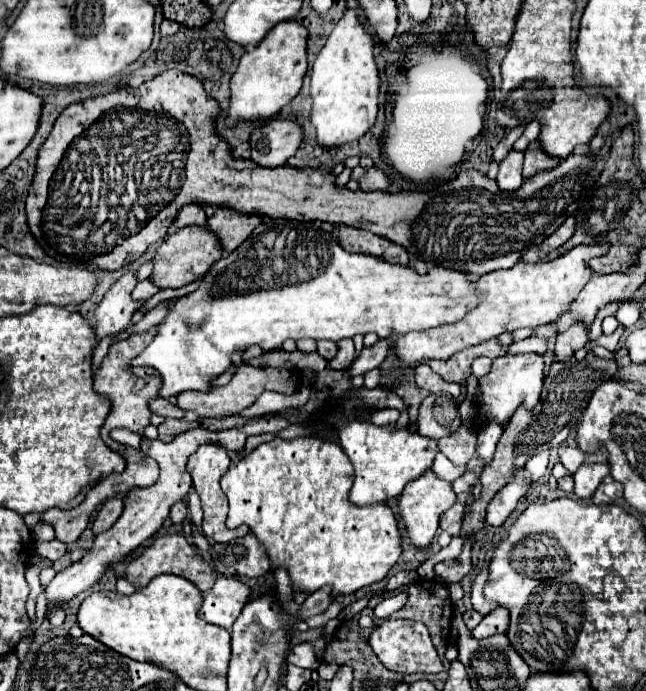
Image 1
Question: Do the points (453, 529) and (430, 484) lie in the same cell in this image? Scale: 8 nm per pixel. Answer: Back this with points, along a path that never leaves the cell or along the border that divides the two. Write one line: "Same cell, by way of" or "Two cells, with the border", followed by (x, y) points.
Two cells, with the border (440, 531), (439, 519), (442, 517), (442, 514), (444, 514), (444, 512), (447, 512), (457, 502), (457, 495)

